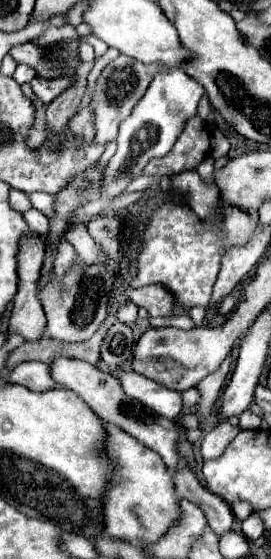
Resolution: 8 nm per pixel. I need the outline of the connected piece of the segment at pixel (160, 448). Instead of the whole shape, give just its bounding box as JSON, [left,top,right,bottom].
[52,358,184,474]

